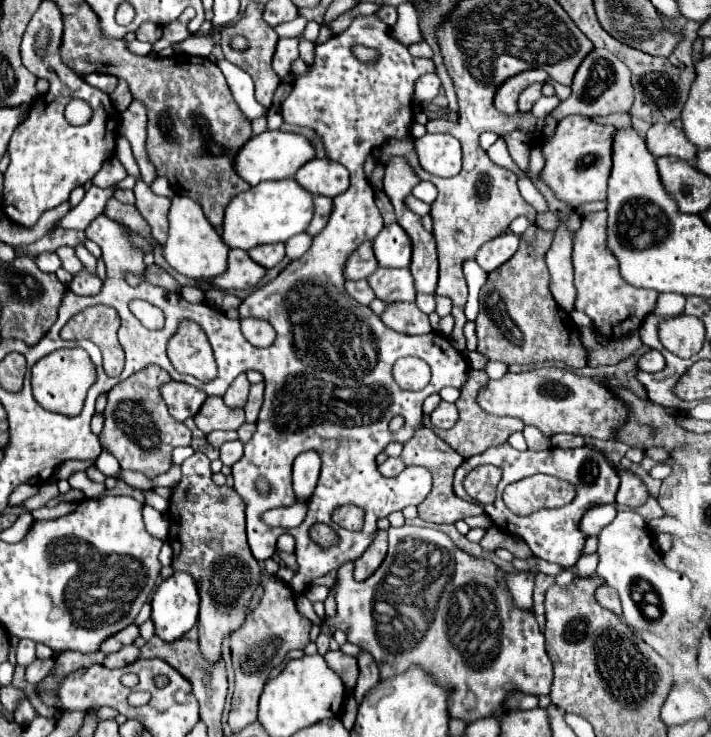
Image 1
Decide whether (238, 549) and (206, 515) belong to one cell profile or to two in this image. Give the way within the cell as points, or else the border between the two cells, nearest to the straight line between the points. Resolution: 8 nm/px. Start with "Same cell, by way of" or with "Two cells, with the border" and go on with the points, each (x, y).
Same cell, by way of (229, 527)

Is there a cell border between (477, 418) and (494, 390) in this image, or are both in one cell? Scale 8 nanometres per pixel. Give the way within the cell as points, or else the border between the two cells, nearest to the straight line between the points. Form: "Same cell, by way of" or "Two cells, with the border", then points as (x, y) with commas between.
Two cells, with the border (488, 380), (488, 383), (478, 392), (477, 400), (479, 407), (487, 413), (492, 413), (496, 416), (519, 418), (526, 426)

